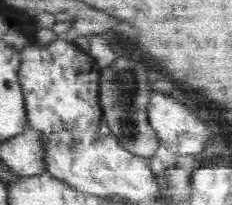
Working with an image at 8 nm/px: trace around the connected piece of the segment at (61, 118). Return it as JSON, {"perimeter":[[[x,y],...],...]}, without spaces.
{"perimeter":[[[61,38],[44,45],[32,44],[19,52],[19,79],[30,128],[46,134],[62,131],[98,131],[103,108],[99,101],[100,67],[76,44]]]}

